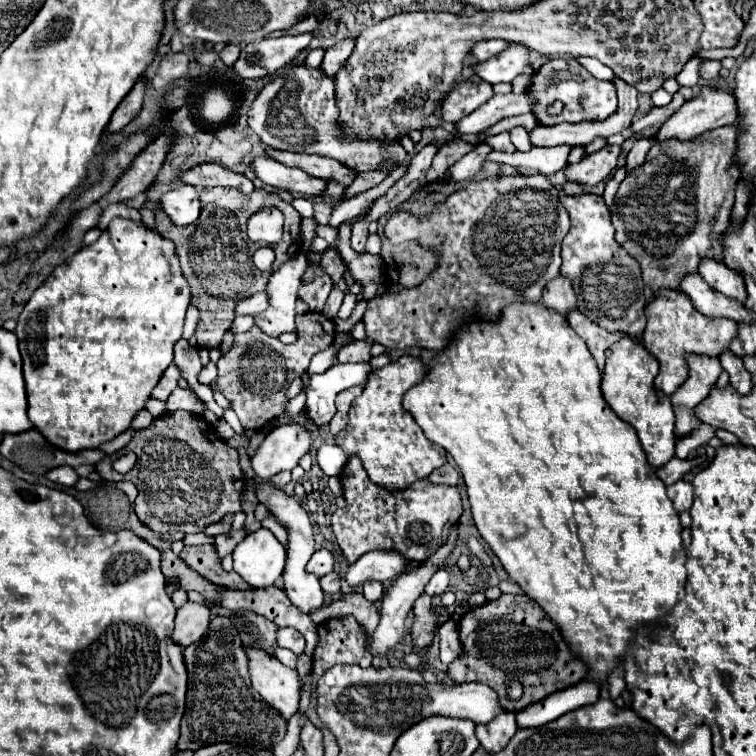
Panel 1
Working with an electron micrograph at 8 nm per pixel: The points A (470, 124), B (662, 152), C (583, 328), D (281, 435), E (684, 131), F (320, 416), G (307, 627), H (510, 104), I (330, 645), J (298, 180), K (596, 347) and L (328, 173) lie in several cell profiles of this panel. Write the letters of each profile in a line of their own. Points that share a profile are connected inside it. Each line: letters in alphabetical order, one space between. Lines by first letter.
A H
B
C K
D
E
F
G
I
J
L

